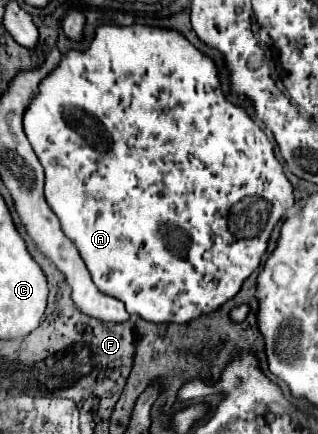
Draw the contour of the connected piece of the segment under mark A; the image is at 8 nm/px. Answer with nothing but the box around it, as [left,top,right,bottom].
[24,24,294,324]

